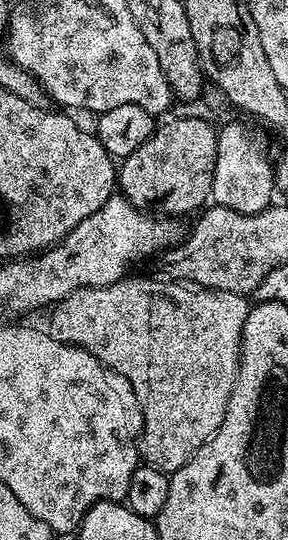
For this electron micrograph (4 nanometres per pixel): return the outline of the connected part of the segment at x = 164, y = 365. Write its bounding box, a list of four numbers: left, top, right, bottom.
[49,277,249,473]

